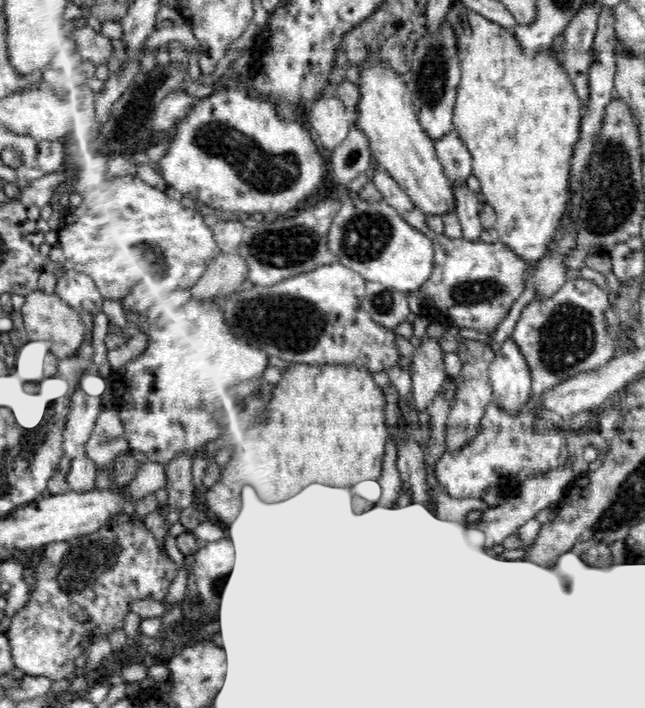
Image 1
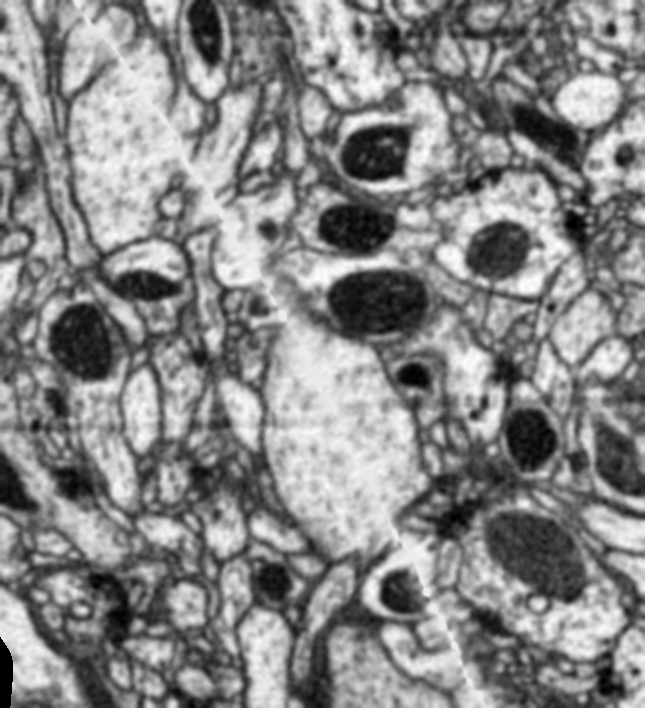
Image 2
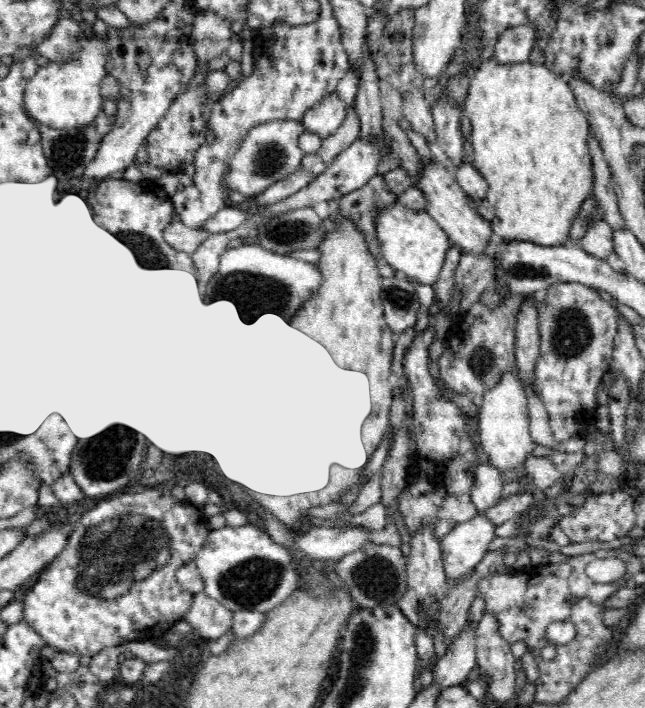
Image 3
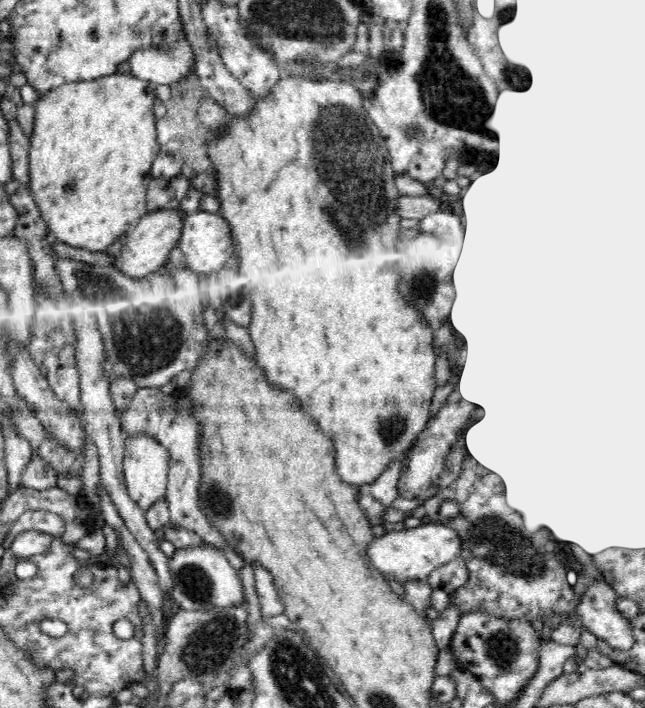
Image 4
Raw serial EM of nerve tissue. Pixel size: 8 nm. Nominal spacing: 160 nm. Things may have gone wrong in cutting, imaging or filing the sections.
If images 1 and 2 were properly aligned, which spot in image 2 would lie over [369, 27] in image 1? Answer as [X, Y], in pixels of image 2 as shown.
[273, 12]

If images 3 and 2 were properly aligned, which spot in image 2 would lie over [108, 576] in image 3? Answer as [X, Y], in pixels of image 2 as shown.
[531, 568]

